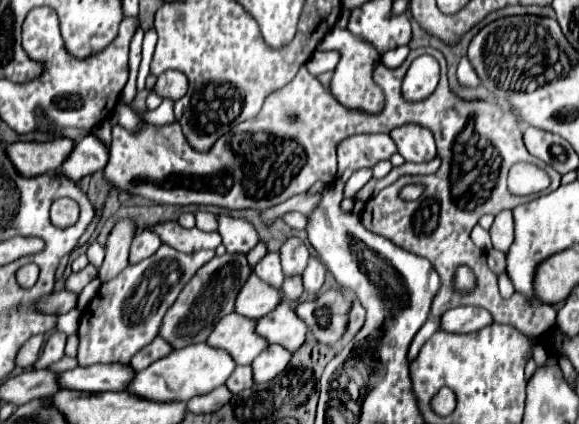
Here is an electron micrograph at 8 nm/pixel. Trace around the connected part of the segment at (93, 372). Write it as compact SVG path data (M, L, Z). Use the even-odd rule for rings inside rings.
M93 364L87 368L77 366L73 370L59 374L59 388L81 392L127 390L131 378L133 378L131 366L123 364Z

